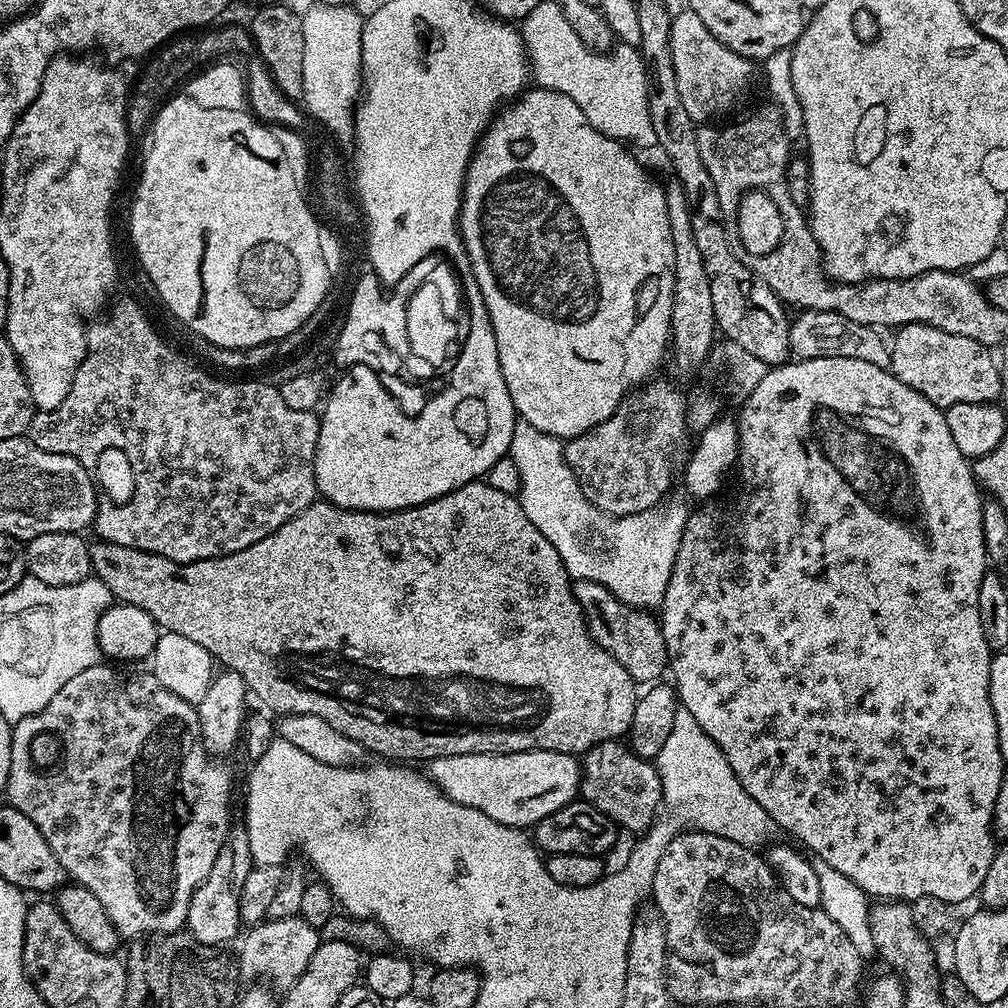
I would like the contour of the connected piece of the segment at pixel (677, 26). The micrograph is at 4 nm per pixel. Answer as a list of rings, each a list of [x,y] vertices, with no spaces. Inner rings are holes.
[[[687,10],[678,11],[673,15],[670,26],[670,50],[674,54],[674,78],[678,78],[678,94],[682,98],[682,106],[686,106],[686,114],[697,122],[712,122],[715,116],[728,112],[748,91],[752,88],[756,76],[758,80],[758,68],[753,61],[746,59],[742,54],[730,50],[706,26],[702,26],[702,18],[698,14]]]

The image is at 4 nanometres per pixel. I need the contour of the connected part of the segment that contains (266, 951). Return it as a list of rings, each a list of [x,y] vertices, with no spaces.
[[[300,915],[265,919],[263,922],[249,927],[243,933],[238,952],[238,972],[248,980],[273,980],[276,984],[291,986],[310,966],[310,958],[314,958],[314,950],[322,943],[320,929],[306,922]]]

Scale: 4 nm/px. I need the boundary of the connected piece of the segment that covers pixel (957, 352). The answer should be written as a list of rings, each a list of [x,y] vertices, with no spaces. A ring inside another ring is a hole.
[[[906,324],[895,329],[896,336],[890,340],[890,371],[906,386],[918,390],[937,408],[949,408],[958,402],[978,402],[990,404],[1000,399],[1000,365],[995,355],[991,356],[985,345],[974,342],[974,338],[962,338],[962,334],[946,334],[946,330],[938,330],[925,324]]]

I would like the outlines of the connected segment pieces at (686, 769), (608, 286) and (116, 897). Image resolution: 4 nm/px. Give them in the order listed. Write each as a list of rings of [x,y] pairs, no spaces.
[[[670,730],[670,734],[672,740],[666,738],[666,746],[662,746],[664,756],[658,754],[654,761],[656,772],[660,776],[662,811],[653,820],[648,831],[637,839],[640,841],[637,842],[636,849],[623,861],[626,870],[619,867],[615,869],[620,876],[632,876],[632,868],[648,870],[648,880],[651,884],[654,882],[654,870],[658,870],[658,858],[662,858],[666,846],[670,846],[672,839],[685,830],[712,832],[716,836],[725,836],[753,850],[763,849],[769,843],[768,835],[777,831],[776,823],[772,821],[770,814],[766,814],[766,810],[762,810],[762,806],[758,806],[758,802],[754,802],[754,798],[750,798],[750,794],[742,790],[742,782],[738,782],[734,770],[730,770],[730,762],[726,762],[722,750],[718,750],[718,746],[710,738],[710,734],[706,734],[706,730],[700,732]]]
[[[532,86],[521,92],[489,124],[472,153],[472,161],[469,162],[468,172],[464,176],[464,193],[460,195],[458,240],[464,243],[462,252],[474,281],[475,291],[486,302],[486,310],[494,326],[494,338],[498,342],[498,362],[502,366],[502,378],[506,378],[506,390],[510,390],[510,398],[519,419],[530,422],[530,426],[555,436],[561,442],[586,434],[591,428],[613,416],[625,396],[655,377],[652,375],[655,374],[656,367],[666,360],[666,353],[670,348],[674,245],[664,188],[648,177],[647,170],[627,150],[629,151],[621,141],[594,130],[594,126],[586,122],[586,114],[582,114],[582,110],[578,110],[578,105],[572,99],[566,98],[566,94]]]
[[[97,662],[82,674],[70,678],[38,714],[30,714],[26,718],[15,721],[12,730],[12,749],[10,750],[10,774],[6,795],[11,807],[22,810],[34,826],[38,826],[38,834],[46,838],[46,846],[54,850],[54,858],[62,862],[69,877],[82,885],[90,894],[95,894],[98,902],[110,914],[110,922],[124,938],[152,938],[157,934],[181,931],[187,925],[187,911],[191,898],[198,890],[200,883],[210,874],[219,852],[227,841],[232,822],[232,772],[224,765],[225,761],[213,758],[204,749],[204,741],[200,739],[200,719],[196,713],[197,705],[188,704],[178,694],[170,694],[162,682],[152,675],[151,671],[123,672],[123,667],[113,666],[108,662]]]

